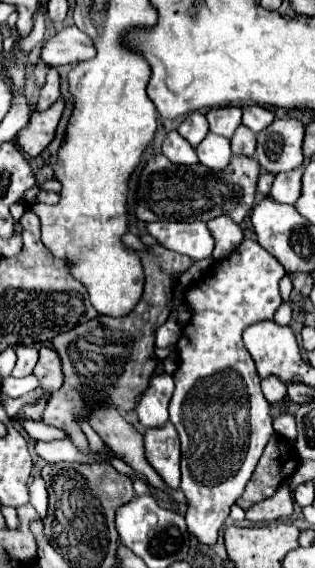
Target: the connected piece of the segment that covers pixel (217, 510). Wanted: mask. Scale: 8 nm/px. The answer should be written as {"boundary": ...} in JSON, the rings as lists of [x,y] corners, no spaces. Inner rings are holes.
{"boundary":[[[245,239],[235,251],[225,259],[215,261],[209,271],[201,275],[209,279],[197,281],[185,291],[185,305],[191,307],[191,319],[177,343],[179,367],[173,375],[175,393],[169,405],[169,421],[175,425],[181,439],[181,491],[187,499],[187,527],[201,545],[213,545],[217,541],[231,505],[241,497],[269,437],[273,435],[269,403],[259,387],[261,377],[241,341],[241,333],[253,321],[273,319],[273,313],[283,303],[279,293],[279,279],[283,275],[285,269],[273,255],[269,255],[257,241]]]}

